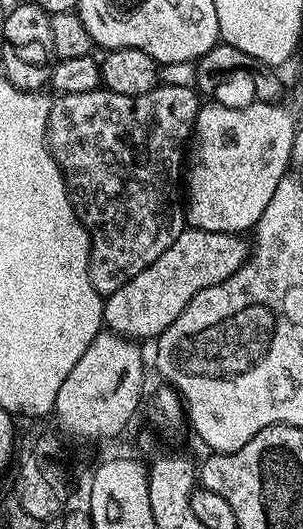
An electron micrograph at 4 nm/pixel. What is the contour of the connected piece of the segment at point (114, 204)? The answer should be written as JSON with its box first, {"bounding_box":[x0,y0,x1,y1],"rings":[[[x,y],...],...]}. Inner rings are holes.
{"bounding_box":[45,84,199,296],"rings":[[[164,84],[154,86],[153,93],[143,96],[123,96],[119,92],[98,88],[91,92],[62,94],[52,99],[53,107],[47,120],[45,143],[48,144],[51,156],[63,172],[77,219],[85,225],[85,230],[89,234],[89,279],[95,292],[108,296],[114,294],[119,288],[123,288],[123,284],[127,284],[127,280],[132,280],[133,277],[139,276],[139,272],[143,272],[143,268],[155,264],[155,260],[159,260],[159,256],[163,256],[163,252],[167,252],[167,248],[171,248],[174,240],[187,229],[185,206],[183,205],[183,159],[186,157],[187,143],[190,141],[193,125],[197,119],[199,109],[197,99],[199,99],[199,94],[193,86],[179,88]]]}

